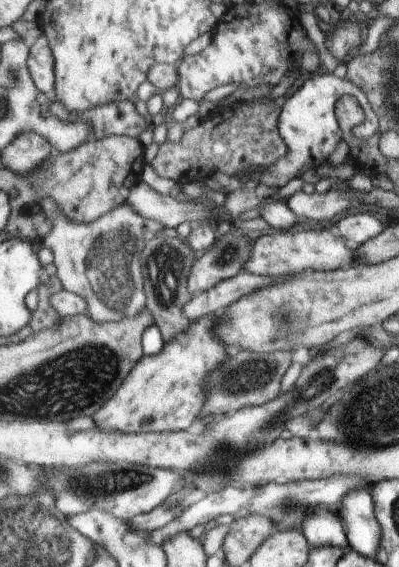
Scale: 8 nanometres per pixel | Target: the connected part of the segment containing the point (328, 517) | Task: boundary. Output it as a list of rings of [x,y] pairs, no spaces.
[[[316,506],[303,521],[302,532],[312,545],[317,547],[337,547],[348,551],[348,540],[343,522],[334,509],[327,506]]]

